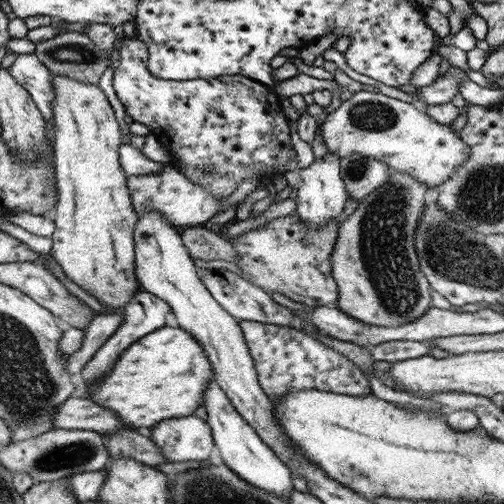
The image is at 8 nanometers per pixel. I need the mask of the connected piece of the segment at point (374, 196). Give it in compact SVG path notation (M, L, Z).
M391 168L387 182L359 199L355 211L340 223L330 274L338 292L334 305L349 318L369 326L395 328L417 320L431 306L431 288L420 272L413 247L426 190L419 180Z

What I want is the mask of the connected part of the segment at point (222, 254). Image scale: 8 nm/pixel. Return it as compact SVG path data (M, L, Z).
M202 225L181 228L180 238L192 259L231 261L235 258L232 244L204 229Z

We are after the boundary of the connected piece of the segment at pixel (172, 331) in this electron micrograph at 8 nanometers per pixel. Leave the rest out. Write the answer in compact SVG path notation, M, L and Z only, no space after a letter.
M159 327L132 343L111 372L97 384L86 388L88 397L99 406L111 409L127 423L127 428L142 431L161 420L183 418L195 412L203 402L207 382L213 379L213 371L203 348L181 327Z

